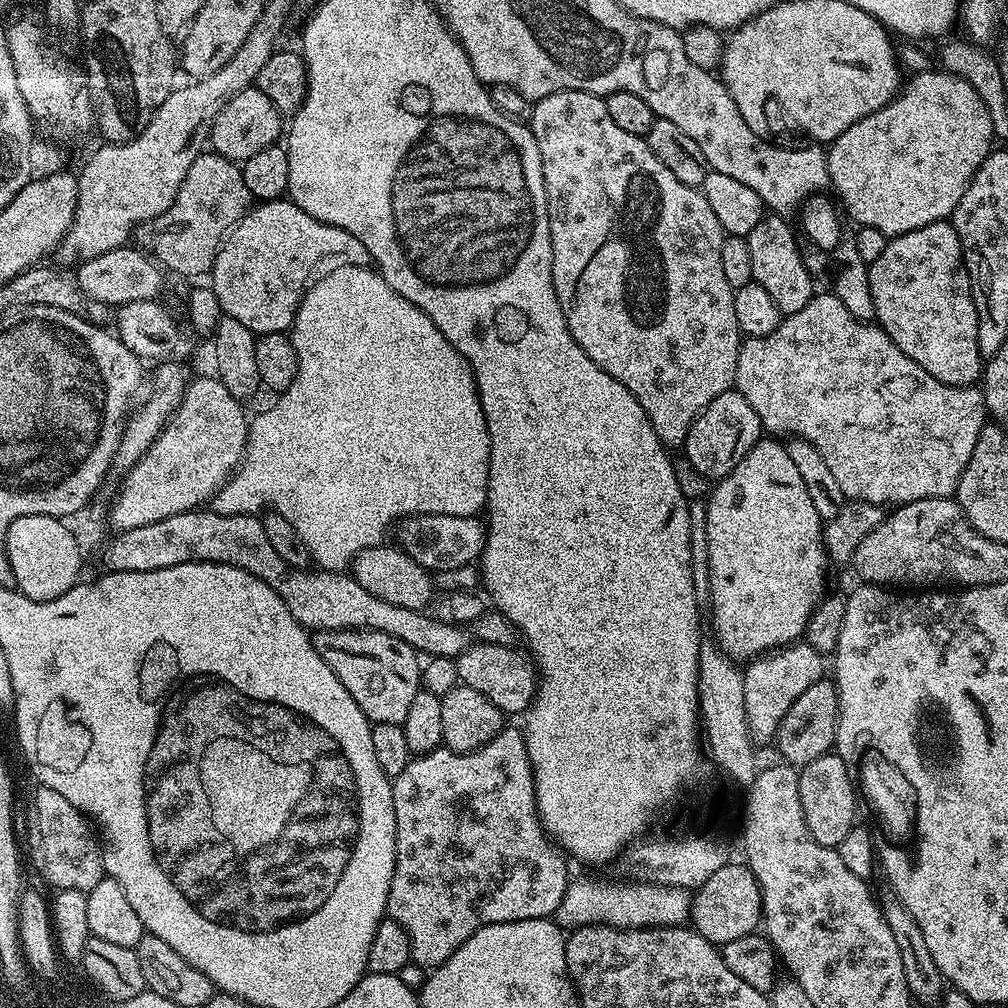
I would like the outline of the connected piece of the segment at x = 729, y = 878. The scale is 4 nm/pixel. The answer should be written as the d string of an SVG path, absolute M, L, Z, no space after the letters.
M729 862L722 866L722 870L714 870L714 874L710 874L710 878L706 878L706 882L702 882L702 886L695 889L692 898L691 927L698 934L702 934L702 938L706 938L710 943L717 946L734 942L734 938L751 936L762 924L764 915L762 910L762 890L758 886L754 874L749 870L747 863L739 863Z

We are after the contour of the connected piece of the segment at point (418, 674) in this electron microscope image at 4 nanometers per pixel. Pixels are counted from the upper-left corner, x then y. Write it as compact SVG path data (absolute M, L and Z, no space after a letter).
M369 628L317 631L312 644L372 724L404 723L414 694L422 688L422 660L416 649L402 638Z

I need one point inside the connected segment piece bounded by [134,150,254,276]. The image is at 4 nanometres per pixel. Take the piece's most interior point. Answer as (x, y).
(213, 198)

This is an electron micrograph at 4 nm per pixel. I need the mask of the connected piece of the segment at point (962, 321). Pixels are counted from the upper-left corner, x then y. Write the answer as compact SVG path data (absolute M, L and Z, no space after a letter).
M939 220L930 226L910 230L901 236L893 236L886 250L868 266L870 294L874 298L874 310L879 327L896 343L898 350L906 354L926 374L946 382L950 386L967 388L975 385L982 376L982 357L978 350L978 314L972 297L968 271L958 234L948 220Z

